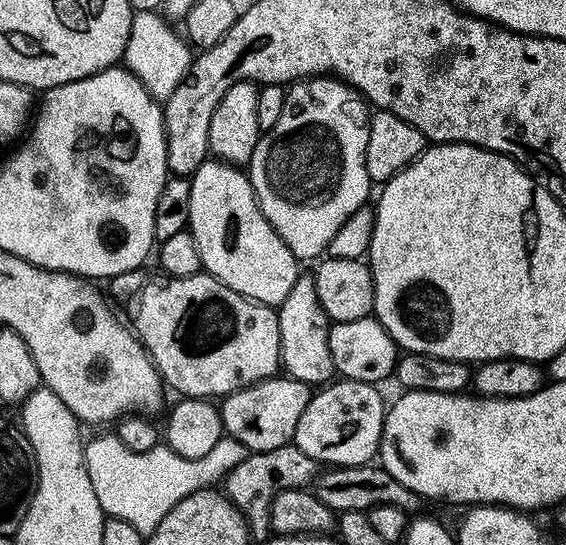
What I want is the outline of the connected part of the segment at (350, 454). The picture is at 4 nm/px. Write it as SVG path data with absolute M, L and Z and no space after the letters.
M346 378L336 382L329 382L313 394L310 405L306 405L302 418L298 420L295 445L317 465L359 467L371 464L377 458L384 432L386 402L380 396L381 388Z

